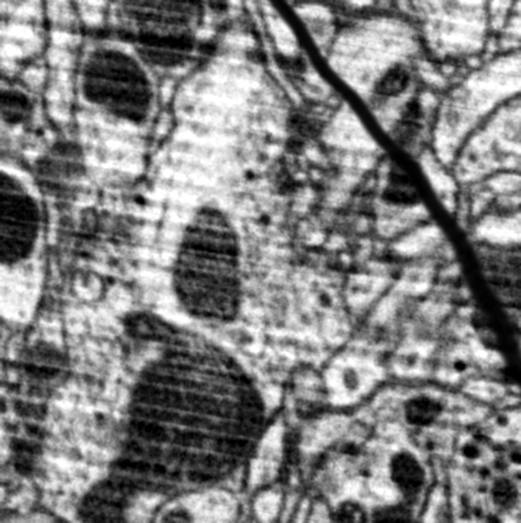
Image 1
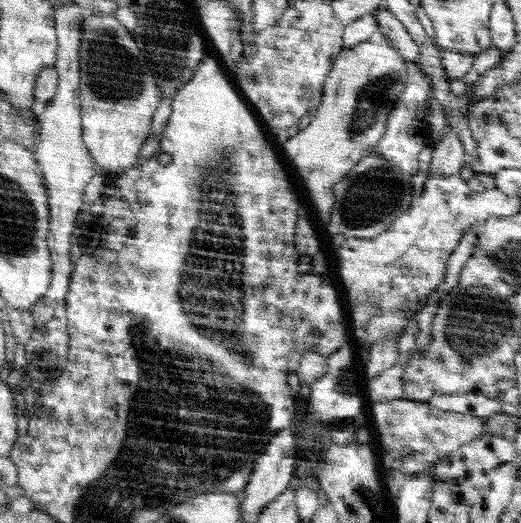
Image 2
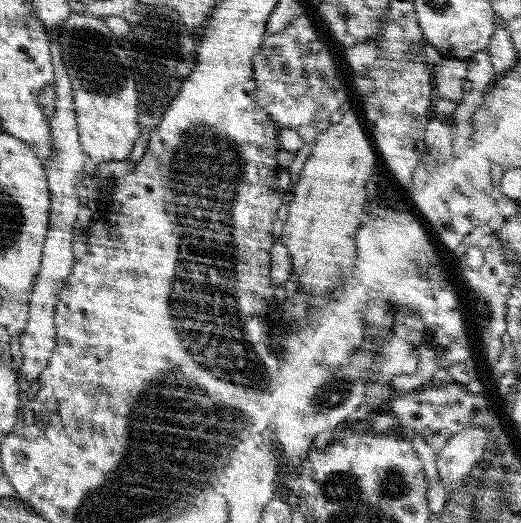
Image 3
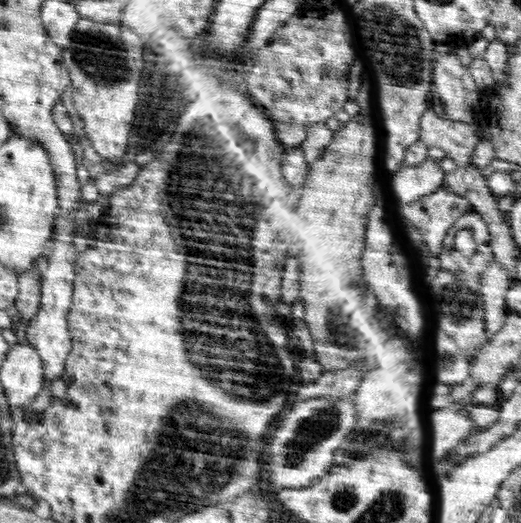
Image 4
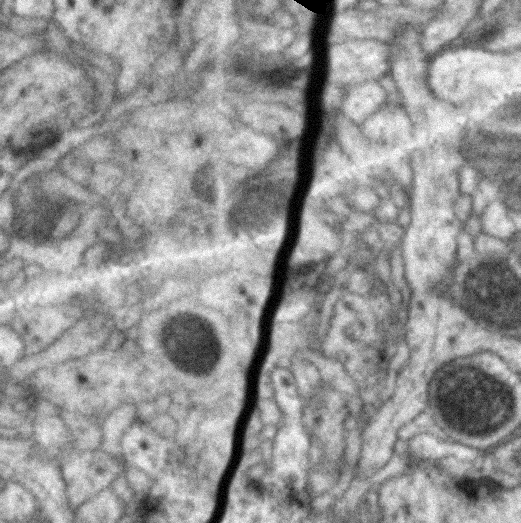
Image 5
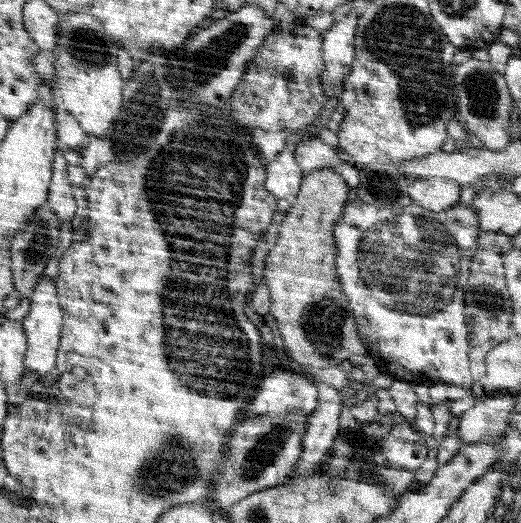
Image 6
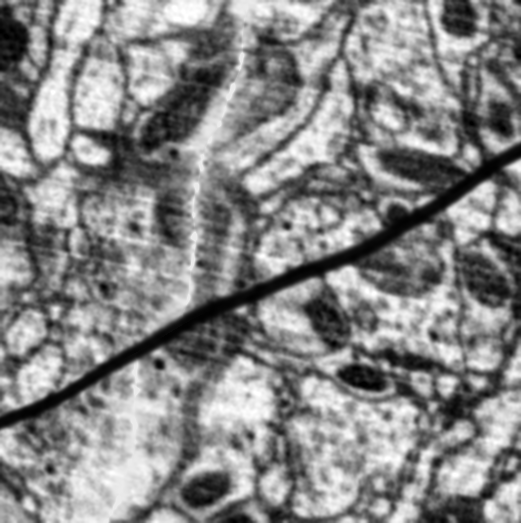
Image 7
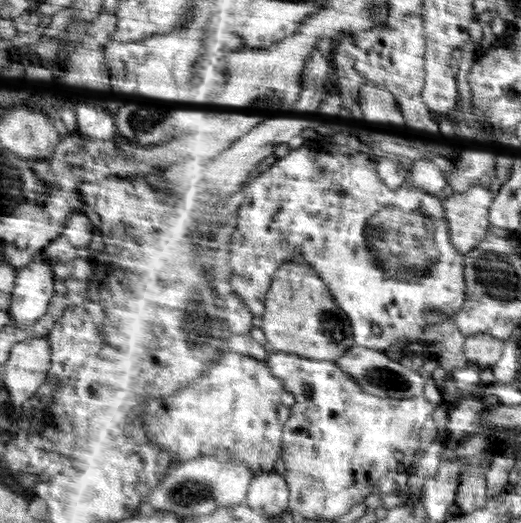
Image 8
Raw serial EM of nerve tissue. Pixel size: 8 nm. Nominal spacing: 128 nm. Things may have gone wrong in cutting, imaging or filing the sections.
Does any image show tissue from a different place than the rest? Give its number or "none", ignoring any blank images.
5

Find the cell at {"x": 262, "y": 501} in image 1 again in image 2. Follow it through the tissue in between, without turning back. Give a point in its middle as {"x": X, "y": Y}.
{"x": 280, "y": 520}

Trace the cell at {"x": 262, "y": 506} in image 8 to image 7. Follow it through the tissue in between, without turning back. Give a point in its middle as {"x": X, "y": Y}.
{"x": 276, "y": 483}

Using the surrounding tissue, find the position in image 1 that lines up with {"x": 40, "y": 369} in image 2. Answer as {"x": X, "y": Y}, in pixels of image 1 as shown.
{"x": 38, "y": 369}

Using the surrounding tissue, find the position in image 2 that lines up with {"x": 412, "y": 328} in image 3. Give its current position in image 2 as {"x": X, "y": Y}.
{"x": 375, "y": 347}

